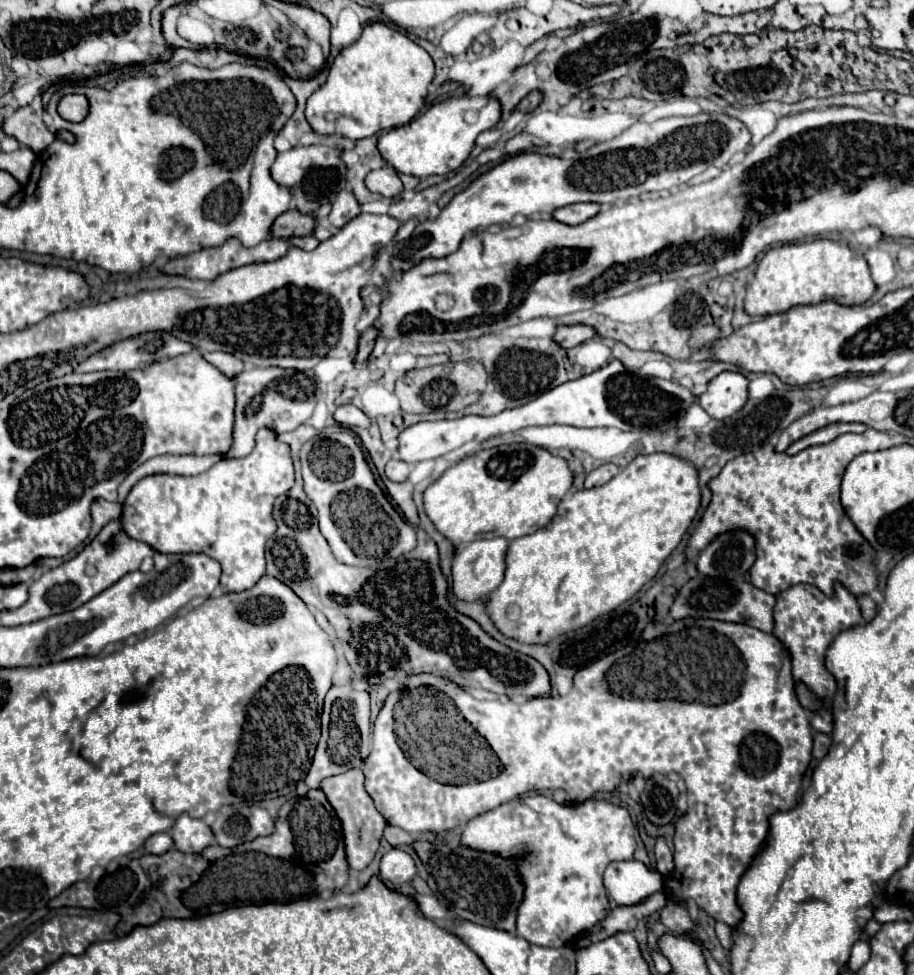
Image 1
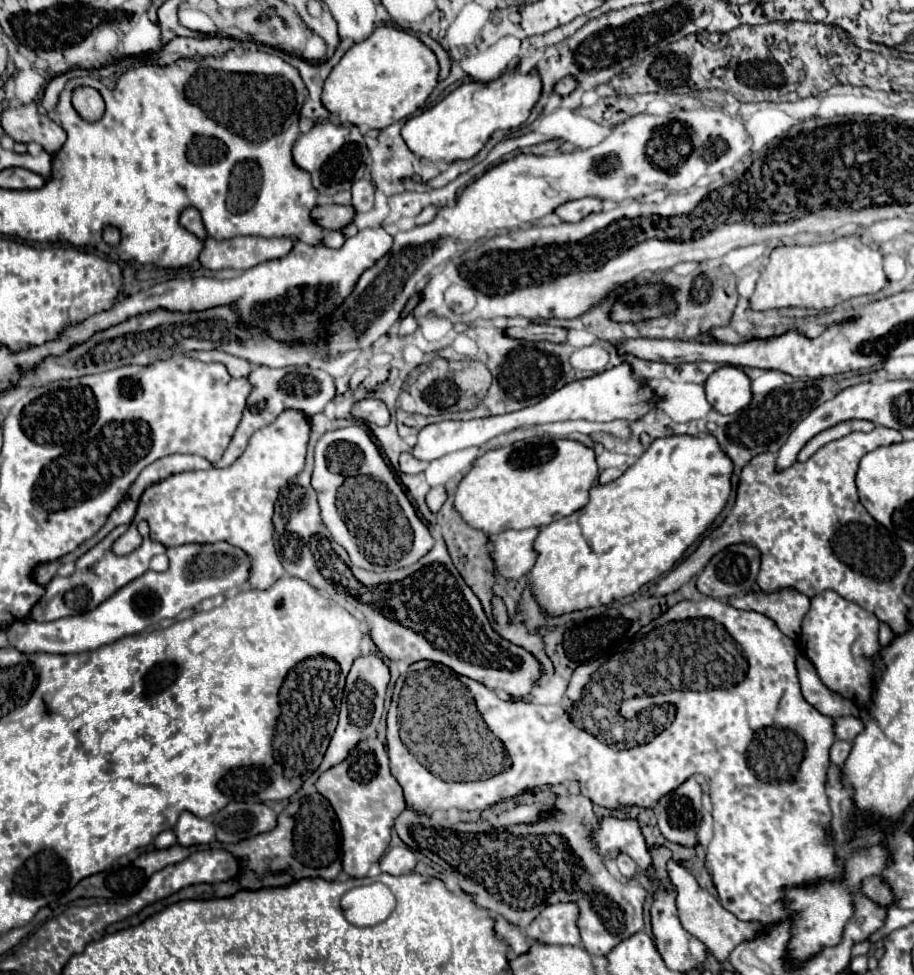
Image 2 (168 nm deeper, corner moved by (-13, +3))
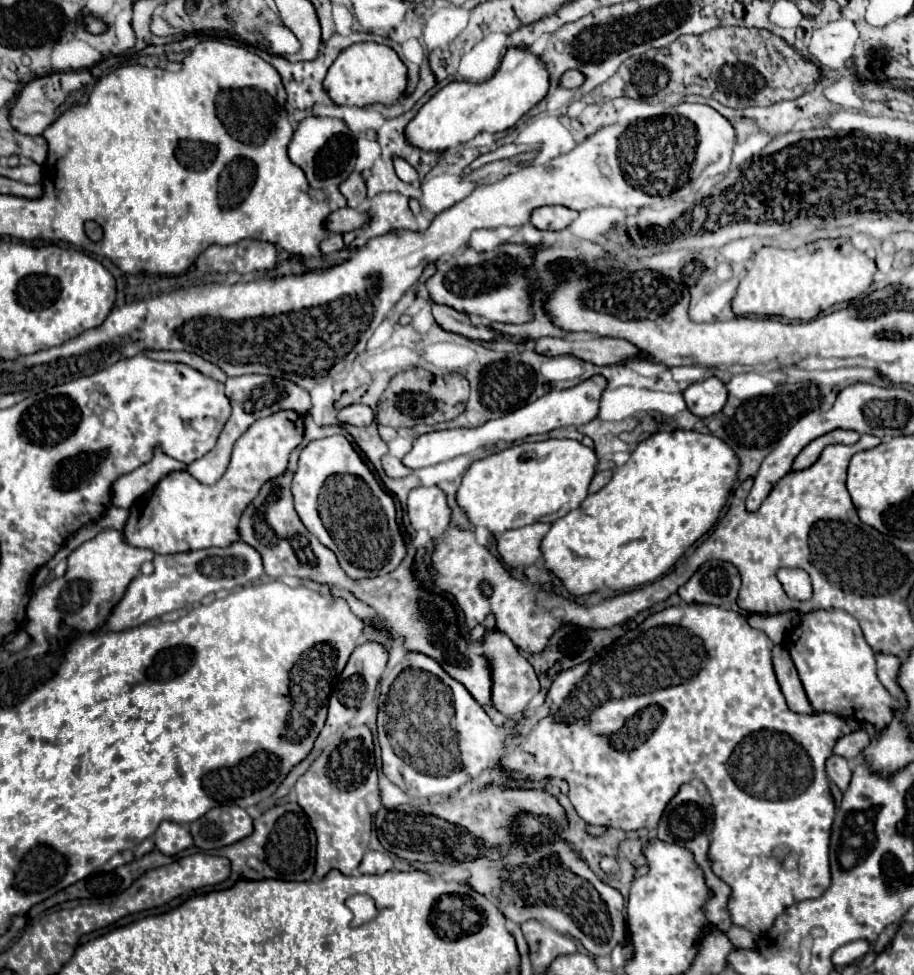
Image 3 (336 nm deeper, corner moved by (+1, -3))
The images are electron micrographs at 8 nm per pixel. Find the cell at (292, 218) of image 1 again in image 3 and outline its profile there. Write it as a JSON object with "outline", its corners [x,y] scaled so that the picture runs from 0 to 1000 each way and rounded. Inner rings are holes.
{"outline":[[[374,212],[363,216],[357,223],[357,235],[363,239],[379,239],[379,237],[389,237],[398,233],[400,227],[403,223],[398,218],[392,218],[389,214],[383,214],[383,212]]]}

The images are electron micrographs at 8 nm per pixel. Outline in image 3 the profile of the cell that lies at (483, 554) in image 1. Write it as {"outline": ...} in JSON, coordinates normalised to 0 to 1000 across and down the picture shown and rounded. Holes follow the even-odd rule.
{"outline":[[[582,536],[578,541],[560,543],[543,551],[543,563],[549,577],[556,584],[580,582],[591,573],[591,553],[597,549],[602,538]]]}

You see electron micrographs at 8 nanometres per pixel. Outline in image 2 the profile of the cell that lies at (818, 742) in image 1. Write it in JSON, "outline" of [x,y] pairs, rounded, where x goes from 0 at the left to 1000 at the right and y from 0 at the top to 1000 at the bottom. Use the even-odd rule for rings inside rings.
{"outline":[[[915,760],[915,762],[910,764],[910,768],[908,768],[908,781],[910,781],[912,785],[921,787],[923,781],[928,778],[928,774],[930,774],[930,768],[932,768],[932,762],[930,762],[930,760]]]}

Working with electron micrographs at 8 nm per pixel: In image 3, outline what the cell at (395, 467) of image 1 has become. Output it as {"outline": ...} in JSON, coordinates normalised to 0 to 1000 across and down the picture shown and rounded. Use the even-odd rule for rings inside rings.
{"outline":[[[420,467],[418,469],[418,479],[420,479],[420,485],[425,487],[425,489],[446,489],[446,487],[451,487],[451,481],[446,481],[444,477],[440,477],[440,473],[438,471],[433,471],[433,469],[429,469],[429,467]]]}

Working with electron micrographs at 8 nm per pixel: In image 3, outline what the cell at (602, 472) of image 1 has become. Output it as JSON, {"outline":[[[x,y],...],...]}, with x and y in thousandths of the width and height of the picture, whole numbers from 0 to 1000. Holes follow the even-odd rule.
{"outline":[[[654,483],[654,485],[650,487],[650,491],[648,491],[648,495],[646,495],[643,504],[646,504],[646,506],[656,504],[656,502],[667,493],[667,491],[670,491],[670,483]]]}

